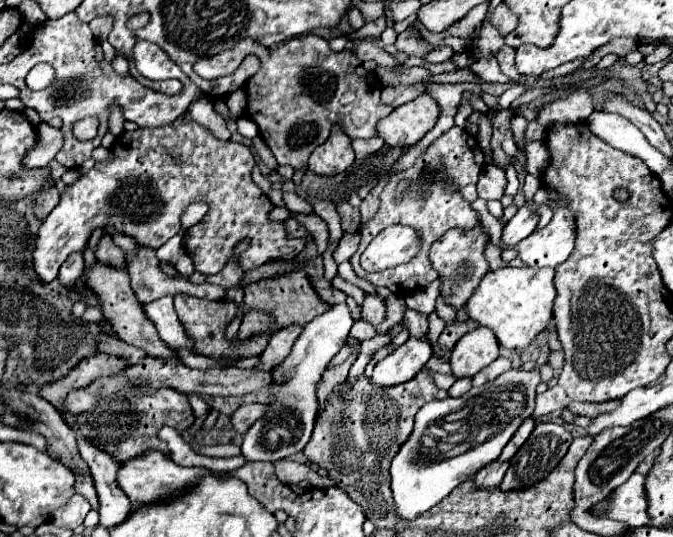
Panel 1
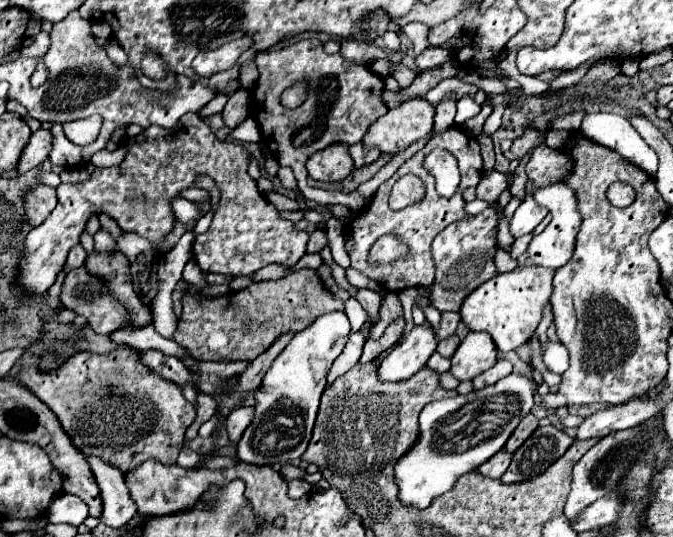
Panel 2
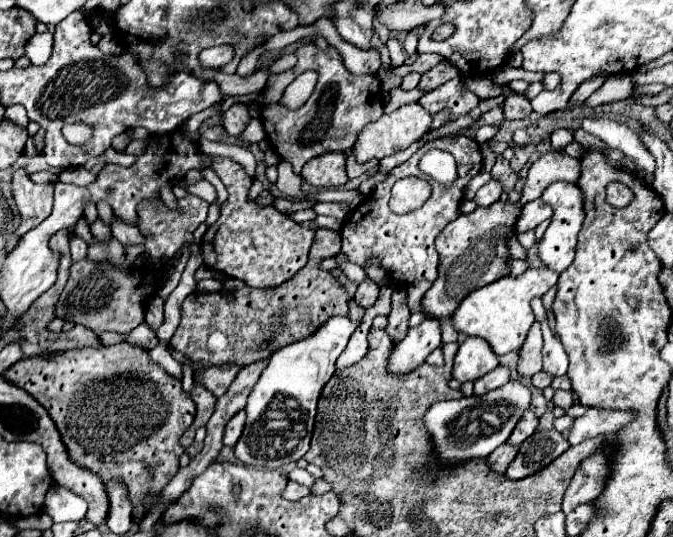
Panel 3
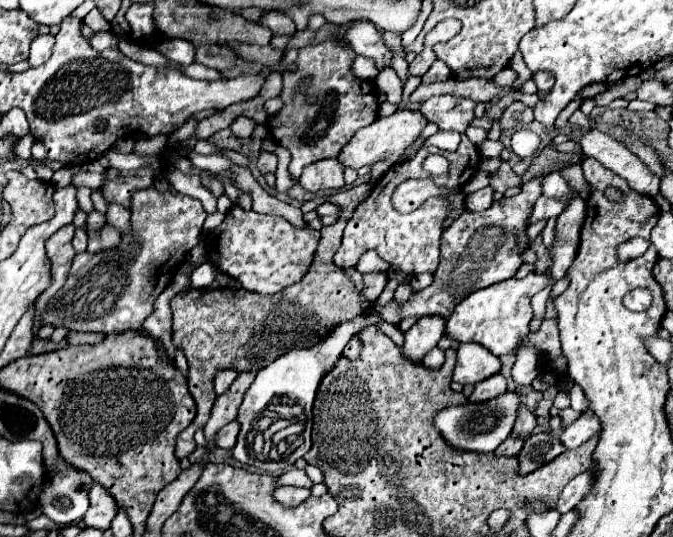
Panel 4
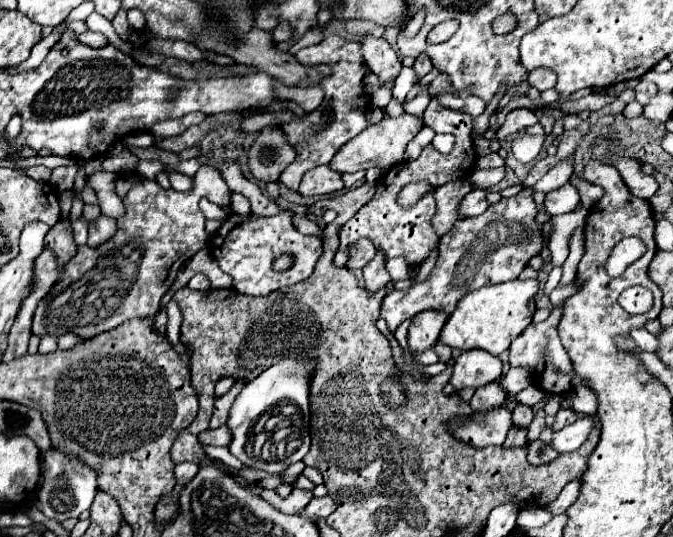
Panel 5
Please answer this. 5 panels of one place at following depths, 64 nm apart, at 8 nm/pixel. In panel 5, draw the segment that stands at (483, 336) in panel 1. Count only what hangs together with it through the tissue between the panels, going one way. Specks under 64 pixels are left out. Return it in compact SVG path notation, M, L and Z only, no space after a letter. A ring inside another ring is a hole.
M468 350L462 352L454 364L454 372L450 378L450 384L454 384L458 390L470 386L478 388L484 386L496 378L502 376L502 362L500 358L492 356L484 350Z

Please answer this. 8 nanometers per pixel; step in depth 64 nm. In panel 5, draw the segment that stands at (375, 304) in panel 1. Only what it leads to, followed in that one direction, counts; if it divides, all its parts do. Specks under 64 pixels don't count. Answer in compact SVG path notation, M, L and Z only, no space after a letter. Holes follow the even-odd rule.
M382 252L376 254L376 258L364 268L364 288L368 292L378 292L390 282L390 274L386 272L386 258Z

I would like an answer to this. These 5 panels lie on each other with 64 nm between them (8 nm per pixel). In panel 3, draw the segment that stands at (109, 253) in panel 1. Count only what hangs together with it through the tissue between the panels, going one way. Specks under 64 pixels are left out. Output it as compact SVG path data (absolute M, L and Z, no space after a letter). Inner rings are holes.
M96 220L96 222L92 224L90 232L92 232L94 240L100 240L100 242L104 242L104 240L110 240L110 238L112 238L112 232L110 232L110 228L108 228L104 222L100 222L100 220Z

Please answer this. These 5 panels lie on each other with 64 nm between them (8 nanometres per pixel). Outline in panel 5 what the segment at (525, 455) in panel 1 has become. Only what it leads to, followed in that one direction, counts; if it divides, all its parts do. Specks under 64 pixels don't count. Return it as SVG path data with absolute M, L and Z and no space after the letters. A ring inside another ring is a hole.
M536 438L532 442L528 442L528 462L532 466L540 466L540 464L548 464L552 462L558 454L554 452L554 448L548 448L548 442Z

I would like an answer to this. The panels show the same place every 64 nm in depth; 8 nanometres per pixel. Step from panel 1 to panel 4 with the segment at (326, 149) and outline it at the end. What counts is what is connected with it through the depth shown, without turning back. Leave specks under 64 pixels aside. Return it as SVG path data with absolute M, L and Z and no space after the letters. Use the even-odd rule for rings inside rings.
M338 158L320 160L316 164L310 164L308 168L304 168L304 172L300 176L300 184L308 192L342 188L342 186L346 186L346 182L344 182L344 166L340 164Z

